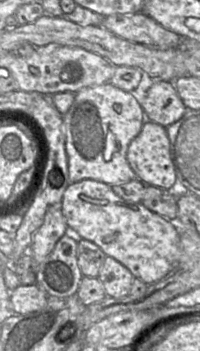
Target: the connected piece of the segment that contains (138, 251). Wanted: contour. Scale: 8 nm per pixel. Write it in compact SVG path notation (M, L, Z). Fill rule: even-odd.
M92 179L71 183L60 206L69 228L96 244L105 255L119 261L147 285L160 281L178 266L180 226L150 211L141 202L122 199L113 192L112 186Z

